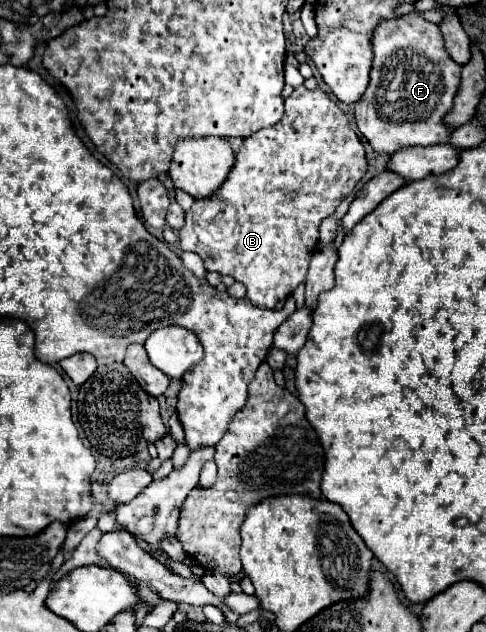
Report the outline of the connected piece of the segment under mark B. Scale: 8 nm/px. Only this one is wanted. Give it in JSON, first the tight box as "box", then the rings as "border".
{"box":[178,85,366,309],"border":[[[300,85],[284,105],[284,117],[274,127],[266,127],[244,139],[226,183],[210,199],[194,201],[186,213],[186,225],[178,233],[182,251],[200,255],[208,271],[232,275],[248,289],[248,299],[262,309],[274,309],[274,305],[304,283],[308,263],[318,245],[320,221],[336,211],[366,173],[362,141],[352,131],[348,117],[336,101],[322,89],[310,91]]]}

